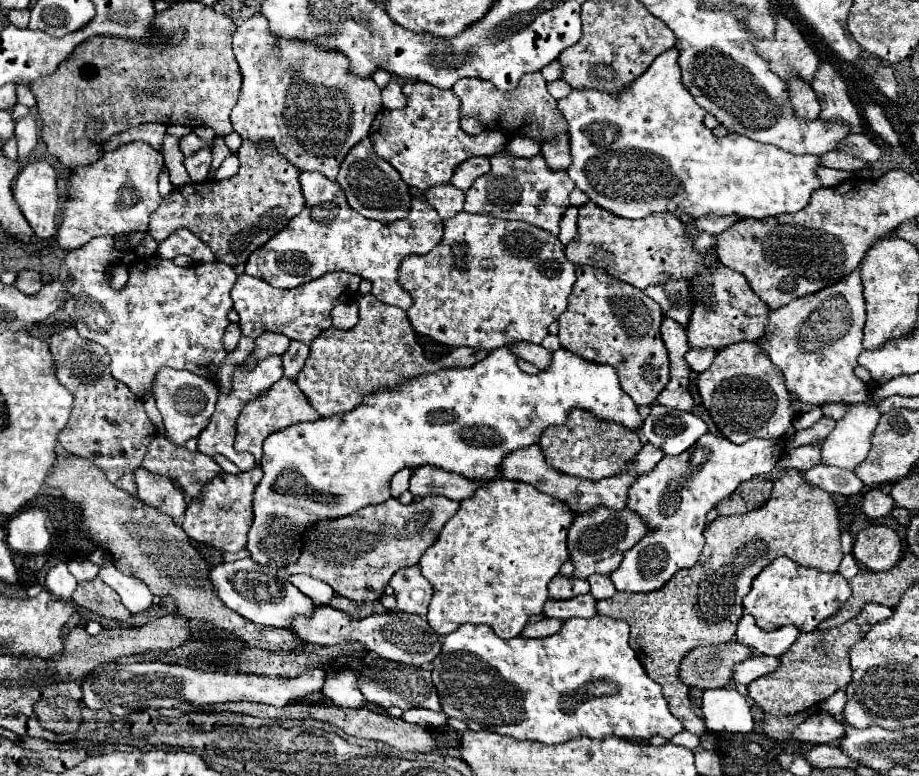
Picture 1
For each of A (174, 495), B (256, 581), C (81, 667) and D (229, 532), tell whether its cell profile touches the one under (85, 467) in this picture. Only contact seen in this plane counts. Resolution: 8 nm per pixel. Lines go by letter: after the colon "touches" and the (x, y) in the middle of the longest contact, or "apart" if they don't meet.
A: touches (156, 508)
B: touches (237, 611)
C: touches (183, 615)
D: touches (183, 530)

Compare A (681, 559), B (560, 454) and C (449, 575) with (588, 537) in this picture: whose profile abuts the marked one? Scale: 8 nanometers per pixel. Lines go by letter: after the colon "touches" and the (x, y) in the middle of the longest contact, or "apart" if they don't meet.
A: touches (635, 543)
B: apart
C: touches (566, 538)

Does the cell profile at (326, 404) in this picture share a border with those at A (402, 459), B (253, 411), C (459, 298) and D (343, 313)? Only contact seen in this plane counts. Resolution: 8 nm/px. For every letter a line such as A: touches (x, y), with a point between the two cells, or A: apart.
A: touches (405, 378)
B: touches (307, 399)
C: touches (471, 347)
D: touches (355, 323)

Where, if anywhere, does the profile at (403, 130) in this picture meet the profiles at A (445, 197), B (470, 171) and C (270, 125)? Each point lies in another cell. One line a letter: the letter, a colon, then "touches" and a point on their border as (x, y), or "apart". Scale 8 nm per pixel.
A: touches (435, 185)
B: touches (465, 161)
C: touches (372, 122)

